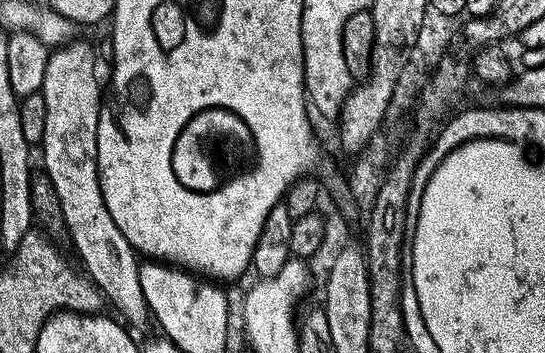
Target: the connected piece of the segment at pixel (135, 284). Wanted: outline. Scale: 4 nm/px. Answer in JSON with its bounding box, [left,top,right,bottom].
[42,42,150,325]

